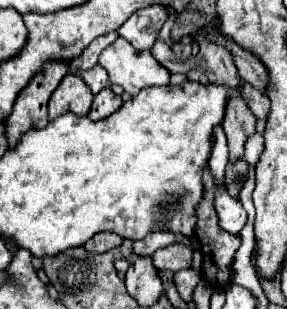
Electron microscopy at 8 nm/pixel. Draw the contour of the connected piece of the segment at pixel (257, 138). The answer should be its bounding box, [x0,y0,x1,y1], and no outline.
[244,133,264,166]

